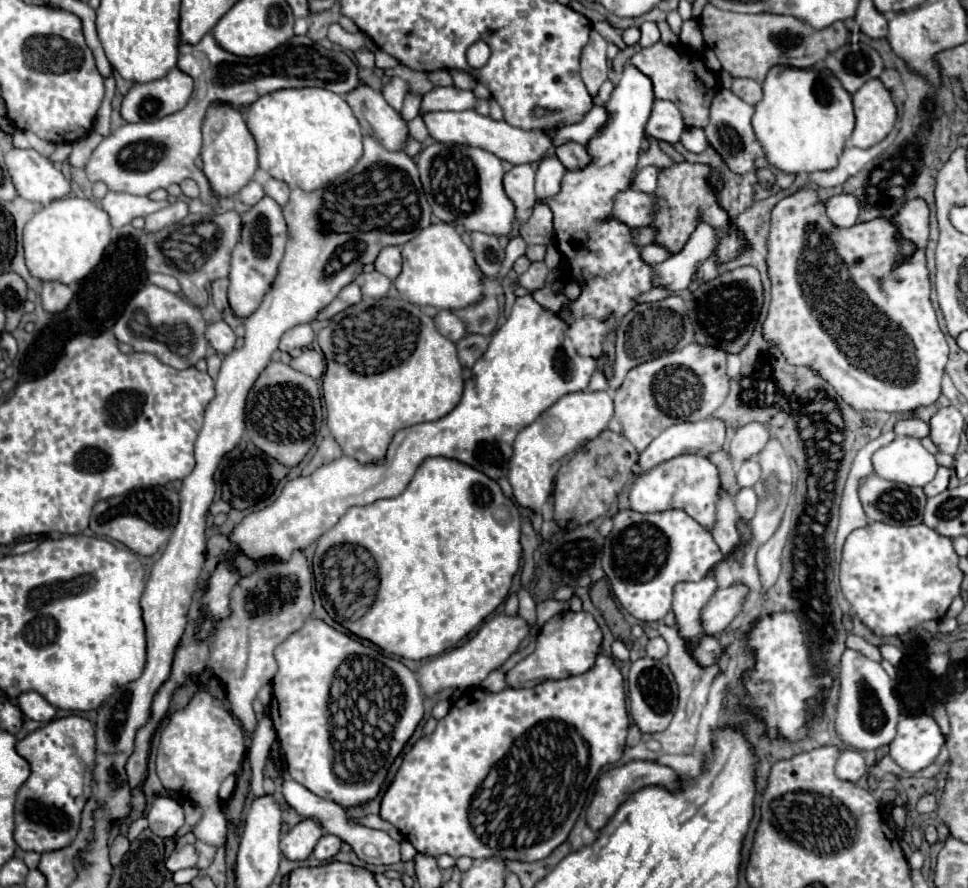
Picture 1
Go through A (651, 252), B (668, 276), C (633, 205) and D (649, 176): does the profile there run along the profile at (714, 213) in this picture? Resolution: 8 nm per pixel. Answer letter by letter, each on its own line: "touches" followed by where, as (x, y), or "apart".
A: touches (663, 247)
B: touches (694, 231)
C: touches (654, 209)
D: touches (656, 181)

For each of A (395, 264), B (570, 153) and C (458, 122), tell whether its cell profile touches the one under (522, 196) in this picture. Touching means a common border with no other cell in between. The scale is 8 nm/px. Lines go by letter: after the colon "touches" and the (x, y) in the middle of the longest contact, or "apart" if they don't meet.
A: apart
B: apart
C: touches (522, 163)

